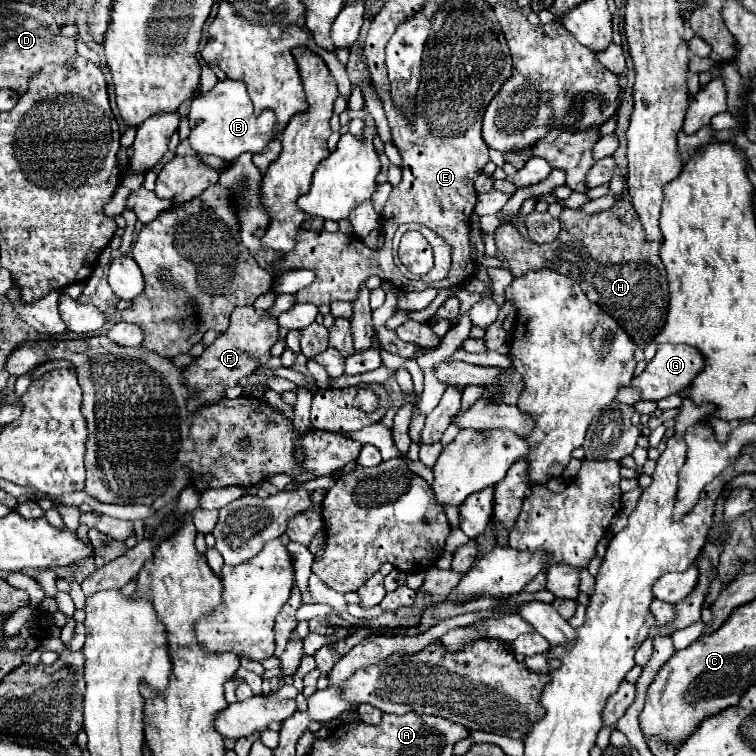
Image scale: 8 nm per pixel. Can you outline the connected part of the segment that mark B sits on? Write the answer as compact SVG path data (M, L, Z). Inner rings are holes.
M232 79L218 81L208 93L196 95L192 99L190 125L192 125L192 131L190 131L188 139L190 139L192 149L198 155L218 155L224 161L234 161L242 153L262 153L268 147L268 143L276 139L276 115L274 115L274 111L272 109L264 109L260 115L256 115L254 109L252 109L252 101L250 101L250 95L246 91L244 83L232 81Z

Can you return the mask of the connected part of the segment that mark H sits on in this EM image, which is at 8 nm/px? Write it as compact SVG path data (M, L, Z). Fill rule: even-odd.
M620 199L614 207L596 215L566 207L560 219L562 233L546 245L526 243L510 223L502 223L494 231L496 247L506 257L510 273L516 277L526 275L532 269L552 267L554 271L568 275L580 283L590 301L610 313L618 325L628 331L628 337L636 347L644 349L664 329L670 305L666 269L658 255L660 243L648 243L644 239L640 219L628 199Z

